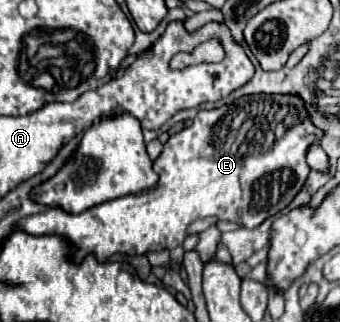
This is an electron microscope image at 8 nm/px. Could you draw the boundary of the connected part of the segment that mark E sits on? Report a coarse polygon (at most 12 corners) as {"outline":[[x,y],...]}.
{"outline":[[249,95],[229,143],[199,111],[153,161],[157,187],[17,229],[77,257],[175,249],[219,219],[285,209],[319,141],[303,101]]}

